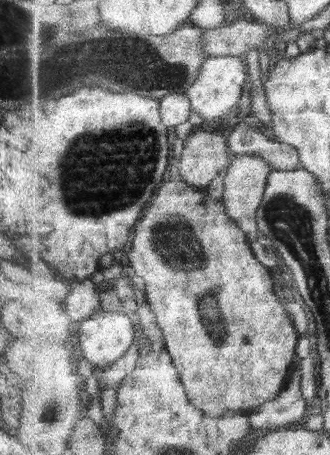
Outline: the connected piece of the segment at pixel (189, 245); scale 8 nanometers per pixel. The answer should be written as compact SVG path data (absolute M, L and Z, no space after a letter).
M168 181L154 193L149 206L145 209L141 219L135 224L135 237L128 253L129 263L133 267L136 275L142 277L145 281L145 299L147 299L152 312L157 319L157 325L162 331L165 339L165 349L170 353L173 363L177 365L180 371L181 381L184 383L189 399L199 409L202 409L210 417L221 417L226 413L245 413L260 407L266 401L273 401L277 396L283 393L284 386L293 372L295 353L297 353L297 341L299 334L293 325L293 320L289 318L285 305L279 301L276 290L274 289L274 280L272 271L266 265L263 265L253 253L252 245L239 229L239 224L228 214L222 201L217 201L209 197L206 191L201 191L183 181Z

